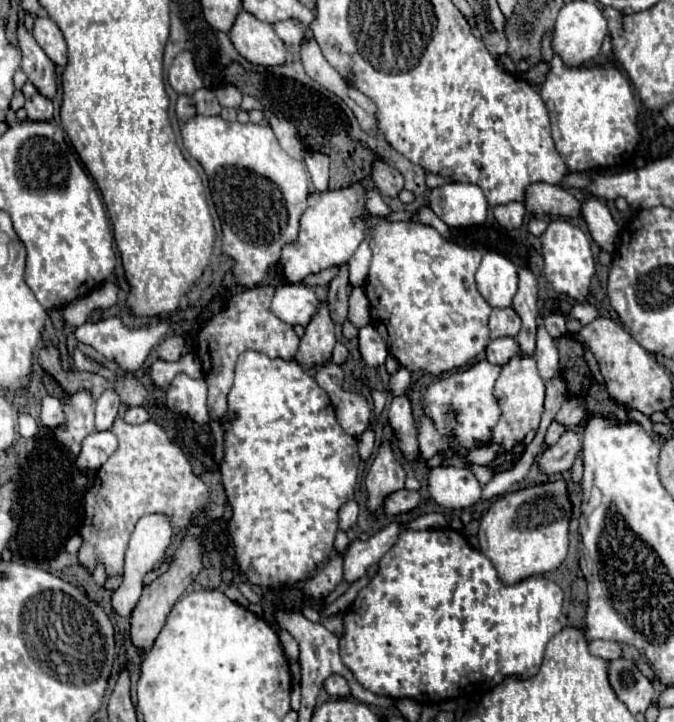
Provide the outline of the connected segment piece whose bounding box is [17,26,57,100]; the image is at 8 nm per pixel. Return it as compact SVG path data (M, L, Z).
M19 26L17 36L19 36L19 48L21 48L21 54L23 55L21 68L25 70L25 74L33 82L33 86L43 96L53 100L57 96L55 64L47 58L47 54L39 48L35 38L23 26Z

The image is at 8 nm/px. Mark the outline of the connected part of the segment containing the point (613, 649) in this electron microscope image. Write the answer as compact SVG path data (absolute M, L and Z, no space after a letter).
M591 640L589 642L589 652L593 656L599 656L603 660L615 660L621 656L621 646L617 642L607 642L607 640Z

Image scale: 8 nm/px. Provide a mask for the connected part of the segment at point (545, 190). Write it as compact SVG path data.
M531 184L525 194L525 206L533 214L549 214L553 218L573 220L581 216L579 200L571 192L551 184Z

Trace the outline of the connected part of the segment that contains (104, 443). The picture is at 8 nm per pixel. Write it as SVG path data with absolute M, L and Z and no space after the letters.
M105 430L105 432L89 434L83 440L83 450L75 460L75 466L81 470L85 468L97 470L107 462L107 458L115 452L115 448L117 448L117 436L113 432Z

